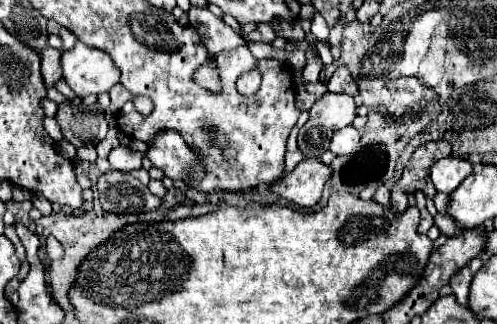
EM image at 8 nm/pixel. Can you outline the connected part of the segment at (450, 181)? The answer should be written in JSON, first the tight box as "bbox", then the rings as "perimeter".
{"bbox":[431,158,473,194],"perimeter":[[[443,158],[431,166],[431,180],[437,192],[451,194],[469,174],[473,172],[473,164],[467,158]]]}

